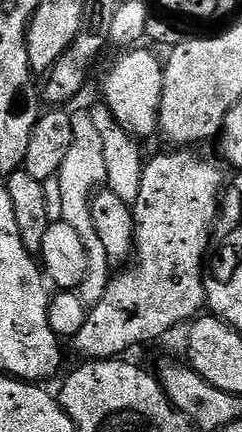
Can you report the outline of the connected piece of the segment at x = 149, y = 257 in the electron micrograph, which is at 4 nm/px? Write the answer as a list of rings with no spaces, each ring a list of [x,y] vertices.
[[[170,149],[167,155],[158,155],[151,163],[149,160],[143,166],[139,196],[132,204],[132,262],[122,269],[127,271],[122,271],[119,275],[117,272],[111,278],[100,305],[86,312],[84,329],[80,329],[80,333],[74,335],[72,346],[76,354],[83,355],[83,360],[116,359],[125,356],[125,351],[168,334],[177,323],[190,318],[193,320],[199,314],[197,311],[207,306],[206,290],[202,285],[202,269],[206,262],[214,224],[218,222],[224,182],[222,183],[222,171],[216,164],[205,163],[200,156],[193,155],[192,152],[190,149]]]

